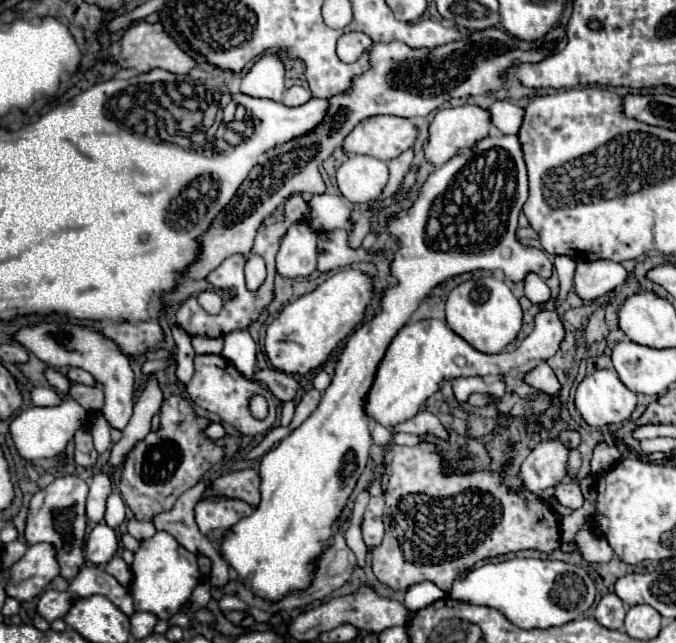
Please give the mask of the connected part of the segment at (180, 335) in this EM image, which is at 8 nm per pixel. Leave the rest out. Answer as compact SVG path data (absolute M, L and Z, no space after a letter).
M179 326L171 329L177 346L176 354L176 377L182 384L187 384L194 374L195 352L191 345L190 336Z

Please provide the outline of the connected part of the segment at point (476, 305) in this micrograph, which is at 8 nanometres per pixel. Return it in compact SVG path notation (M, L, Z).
M481 277L479 281L475 281L475 279L465 281L465 283L457 285L447 297L447 325L481 353L501 353L517 337L517 333L521 329L521 319L523 319L521 305L519 305L517 297L513 295L511 287L505 281L499 281L495 277Z

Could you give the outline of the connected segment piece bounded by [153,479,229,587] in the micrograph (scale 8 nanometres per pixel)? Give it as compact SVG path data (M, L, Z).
M199 479L197 485L187 489L177 499L171 511L155 515L153 525L157 531L167 531L173 537L177 537L177 541L181 541L181 545L185 545L185 549L189 549L191 553L207 555L213 561L213 575L215 575L211 577L211 585L221 587L229 581L229 565L221 561L221 555L217 553L215 545L205 535L201 535L201 531L197 529L195 517L193 517L193 507L201 499L201 493L205 491L205 487L207 487L205 479Z

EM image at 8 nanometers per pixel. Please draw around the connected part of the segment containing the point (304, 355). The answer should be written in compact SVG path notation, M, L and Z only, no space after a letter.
M345 269L339 271L335 275L331 275L329 279L325 279L317 289L297 297L295 301L287 303L285 309L281 311L281 315L267 327L267 337L265 337L265 349L269 355L269 361L275 369L283 371L283 373L309 373L317 367L321 367L327 357L331 355L331 351L357 327L357 323L363 321L365 317L365 309L371 303L375 291L373 291L373 279L359 271L359 269Z

